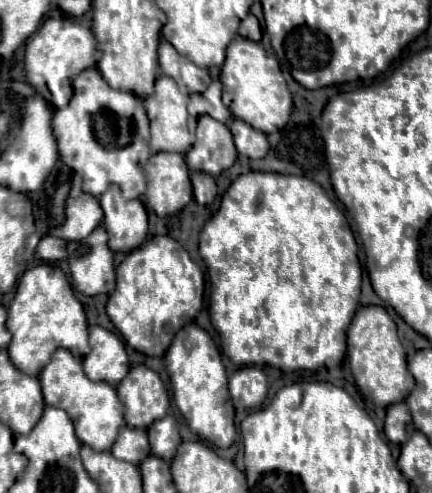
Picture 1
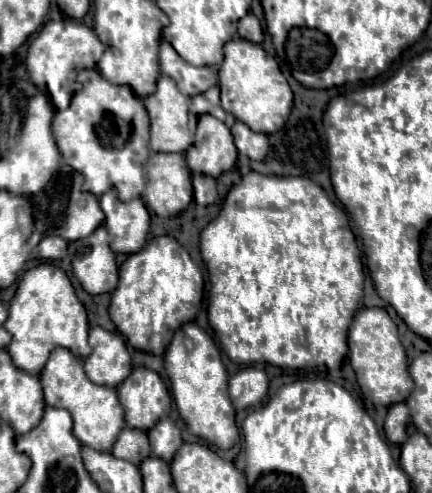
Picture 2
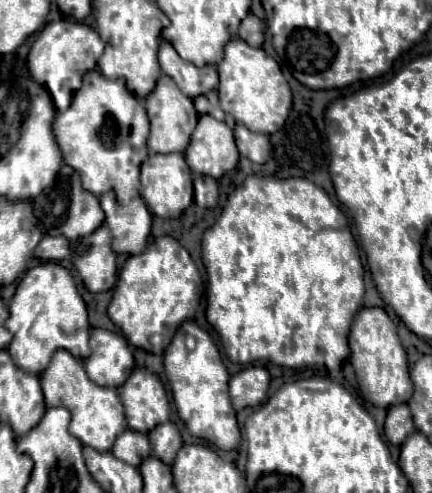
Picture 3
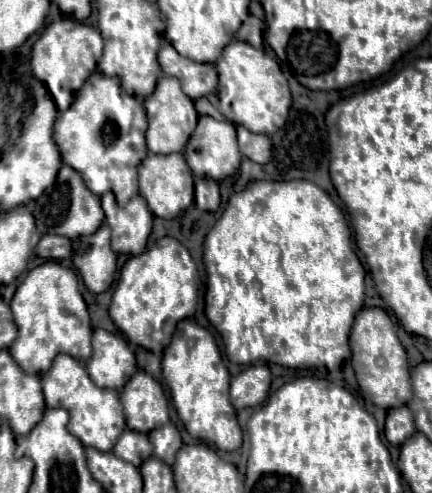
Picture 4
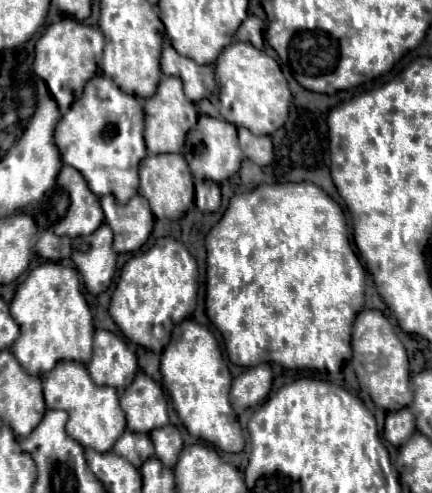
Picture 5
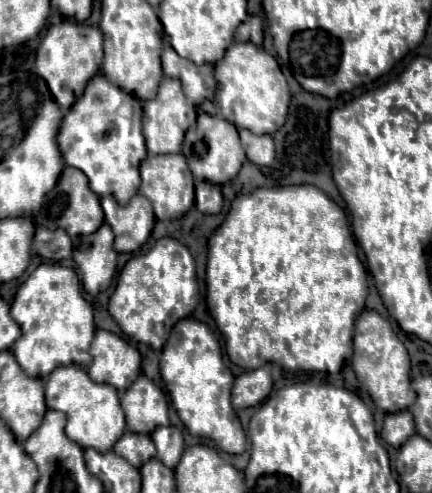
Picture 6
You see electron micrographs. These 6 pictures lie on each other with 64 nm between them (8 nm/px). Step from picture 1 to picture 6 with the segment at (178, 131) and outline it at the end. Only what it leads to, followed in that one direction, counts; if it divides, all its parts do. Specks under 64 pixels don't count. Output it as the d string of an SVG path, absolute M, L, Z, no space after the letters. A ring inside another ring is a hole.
M164 78L160 82L156 98L144 102L144 138L146 138L146 148L148 154L172 154L180 152L184 134L190 128L188 122L188 102L182 92L182 84L176 78Z

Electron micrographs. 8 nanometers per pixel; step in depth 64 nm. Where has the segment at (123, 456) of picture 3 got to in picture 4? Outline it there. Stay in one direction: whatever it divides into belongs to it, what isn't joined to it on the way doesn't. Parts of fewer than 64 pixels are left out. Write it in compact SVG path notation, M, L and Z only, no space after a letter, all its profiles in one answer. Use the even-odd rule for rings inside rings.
M124 430L122 436L118 438L116 446L112 448L112 452L118 458L122 458L122 460L126 460L126 462L130 462L134 466L140 466L146 458L152 456L152 444L150 444L146 434Z

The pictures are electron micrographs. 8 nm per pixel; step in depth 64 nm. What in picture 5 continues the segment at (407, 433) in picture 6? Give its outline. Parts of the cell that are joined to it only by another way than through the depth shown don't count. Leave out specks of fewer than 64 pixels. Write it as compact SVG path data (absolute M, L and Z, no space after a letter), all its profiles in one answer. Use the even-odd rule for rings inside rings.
M408 408L388 412L384 423L384 438L392 446L404 444L404 440L408 440L408 436L412 436L414 430L416 430L414 416L412 416L412 412Z

